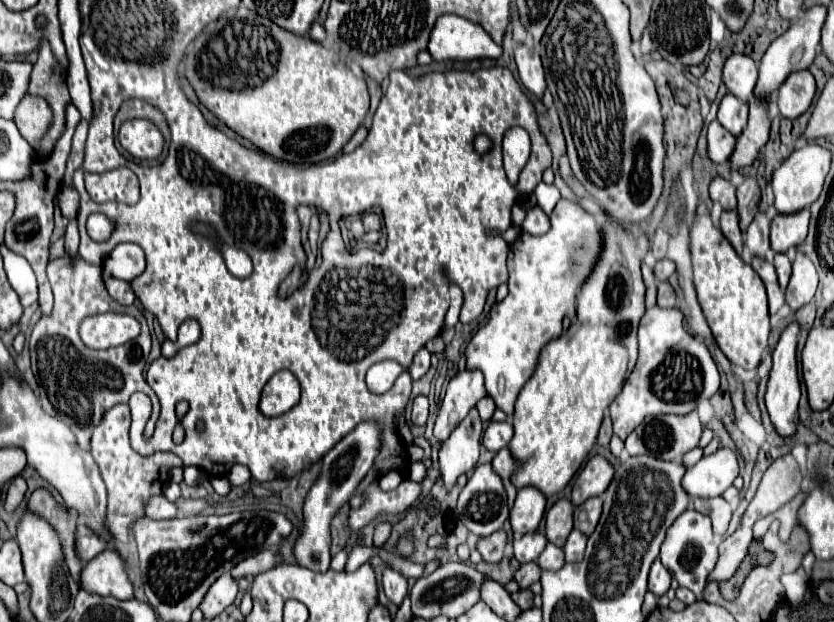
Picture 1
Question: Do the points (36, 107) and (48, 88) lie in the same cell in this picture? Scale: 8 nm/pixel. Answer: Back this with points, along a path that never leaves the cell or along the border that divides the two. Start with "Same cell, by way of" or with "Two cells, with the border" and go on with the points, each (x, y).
Two cells, with the border (27, 94), (43, 97), (48, 102), (53, 113), (53, 122), (49, 126), (49, 130), (44, 138), (40, 141), (40, 153)

